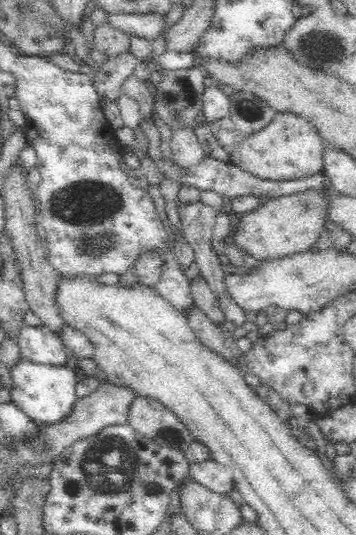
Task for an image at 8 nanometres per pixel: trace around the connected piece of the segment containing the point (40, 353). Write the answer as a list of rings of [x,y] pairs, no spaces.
[[[26,326],[22,330],[21,339],[17,345],[23,361],[54,367],[68,367],[70,365],[71,356],[48,326]]]

